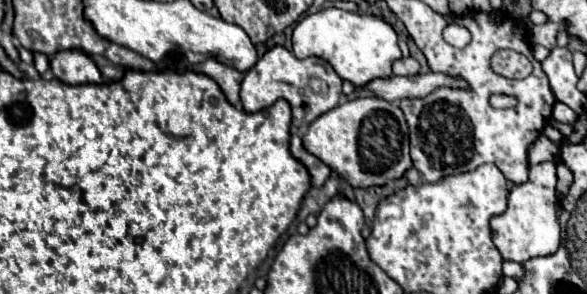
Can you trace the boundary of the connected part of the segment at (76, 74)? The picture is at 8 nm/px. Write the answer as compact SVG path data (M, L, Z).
M60 50L50 58L50 70L52 74L66 82L66 84L100 84L102 74L92 62L90 56L86 56L80 50Z

